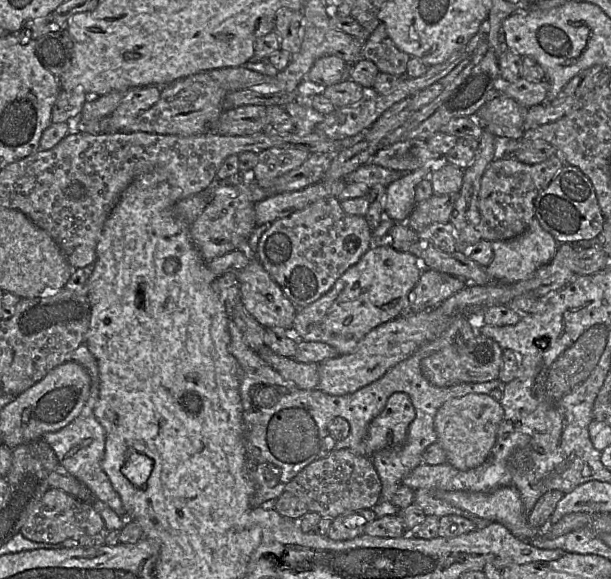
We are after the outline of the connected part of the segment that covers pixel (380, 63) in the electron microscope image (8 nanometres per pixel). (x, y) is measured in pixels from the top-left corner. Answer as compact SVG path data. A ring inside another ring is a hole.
M381 22L366 40L362 57L372 61L380 72L399 77L406 75L411 58L395 46Z

